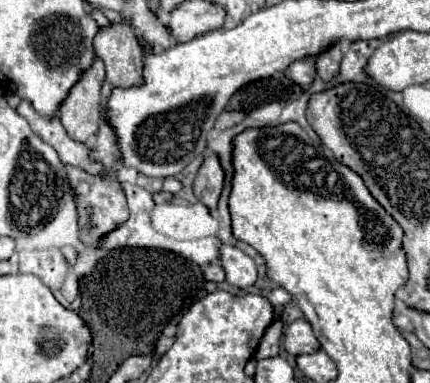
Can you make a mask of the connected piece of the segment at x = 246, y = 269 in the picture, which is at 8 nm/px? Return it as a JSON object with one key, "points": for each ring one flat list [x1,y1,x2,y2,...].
{"points":[[232,245,220,247,220,263,226,271,226,281,240,289,254,285,256,281,256,265,254,261]]}

